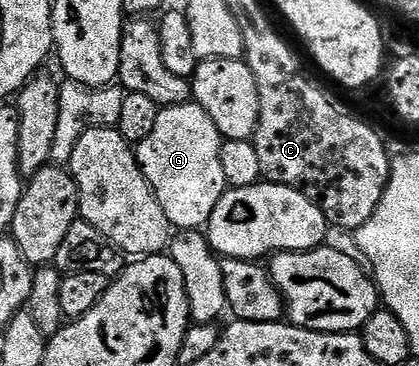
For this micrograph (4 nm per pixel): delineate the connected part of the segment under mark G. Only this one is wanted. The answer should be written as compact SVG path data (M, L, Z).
M190 102L162 108L151 134L136 145L143 178L147 178L159 206L163 206L163 214L167 214L167 222L174 229L204 229L215 206L219 206L219 198L227 191L223 162L219 159L222 143L223 138L207 110Z

